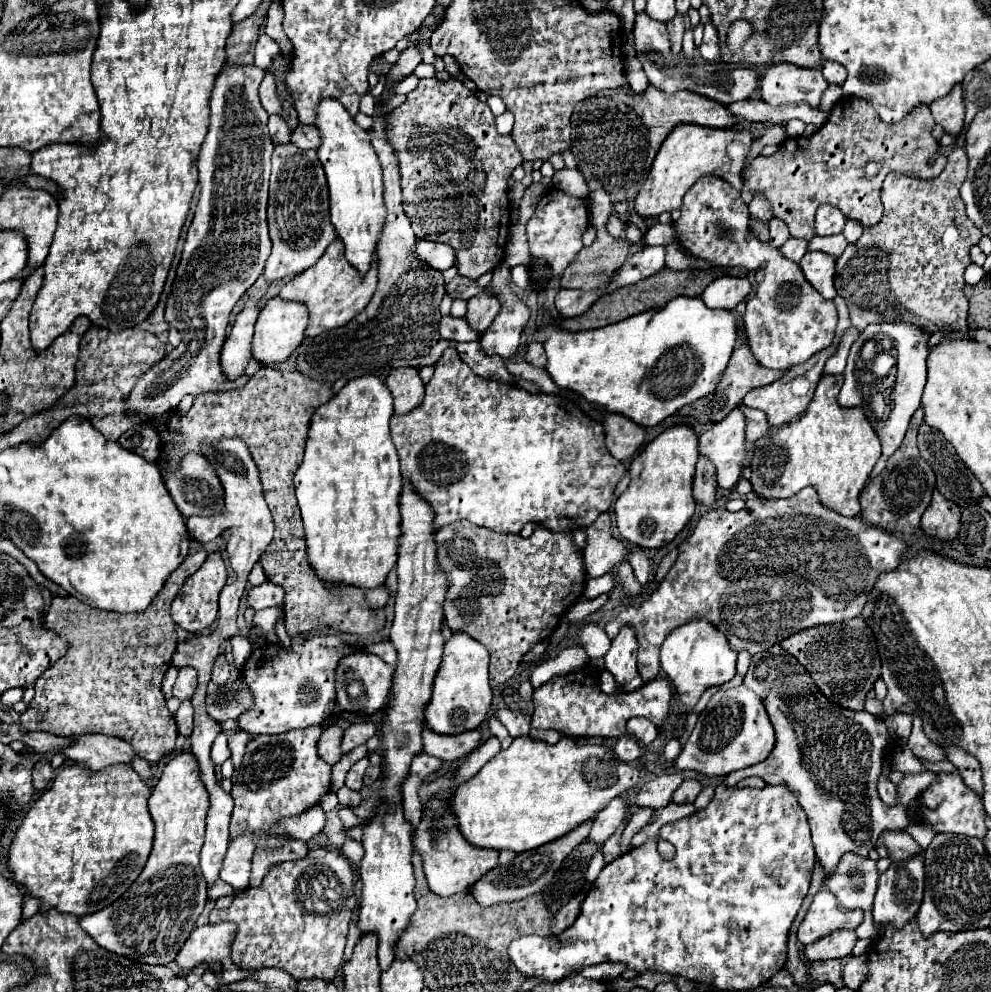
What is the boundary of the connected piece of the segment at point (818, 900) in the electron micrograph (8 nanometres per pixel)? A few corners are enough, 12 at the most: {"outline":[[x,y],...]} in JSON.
{"outline":[[827,889],[815,895],[797,937],[807,945],[857,929],[863,911],[841,909]]}

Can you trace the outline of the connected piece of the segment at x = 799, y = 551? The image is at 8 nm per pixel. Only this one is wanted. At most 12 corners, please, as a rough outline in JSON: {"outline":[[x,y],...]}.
{"outline":[[813,495],[711,509],[633,625],[751,655],[861,615],[903,541]]}

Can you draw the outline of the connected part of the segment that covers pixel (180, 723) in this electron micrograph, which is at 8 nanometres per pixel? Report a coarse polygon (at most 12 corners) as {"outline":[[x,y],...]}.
{"outline":[[190,700],[182,701],[175,713],[177,729],[189,735],[193,729],[194,708]]}

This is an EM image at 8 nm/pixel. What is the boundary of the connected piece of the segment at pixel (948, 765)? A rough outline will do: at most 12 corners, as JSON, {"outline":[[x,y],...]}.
{"outline":[[919,759],[927,771],[947,773],[959,769],[950,761],[929,763]]}

